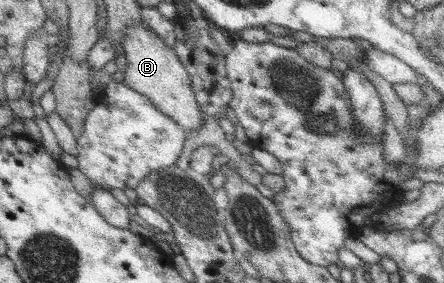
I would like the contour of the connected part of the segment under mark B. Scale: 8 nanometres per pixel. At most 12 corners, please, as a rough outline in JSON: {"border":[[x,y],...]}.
{"border":[[142,22],[122,36],[122,83],[185,135],[202,125],[190,78]]}

